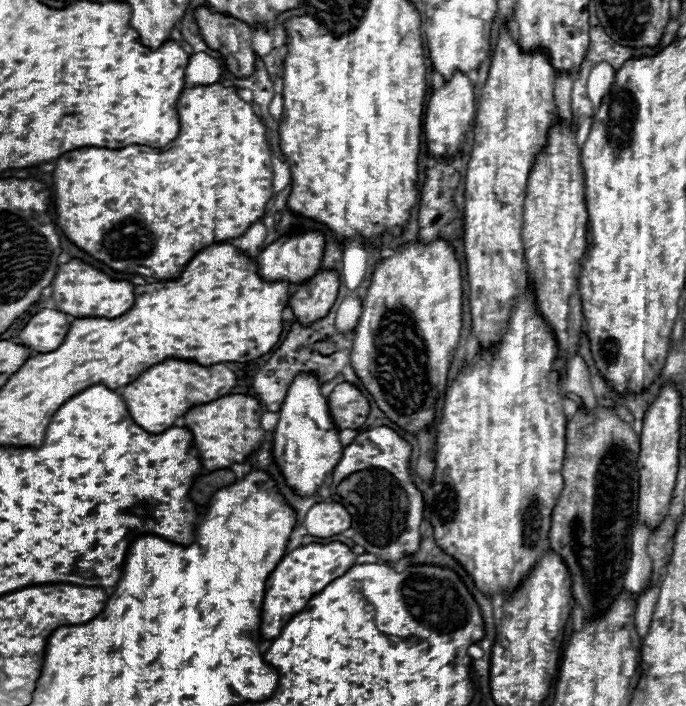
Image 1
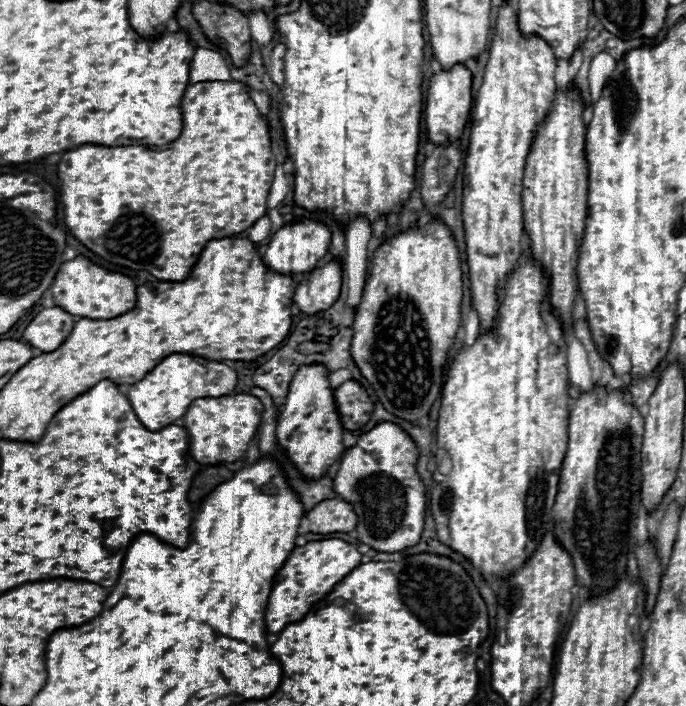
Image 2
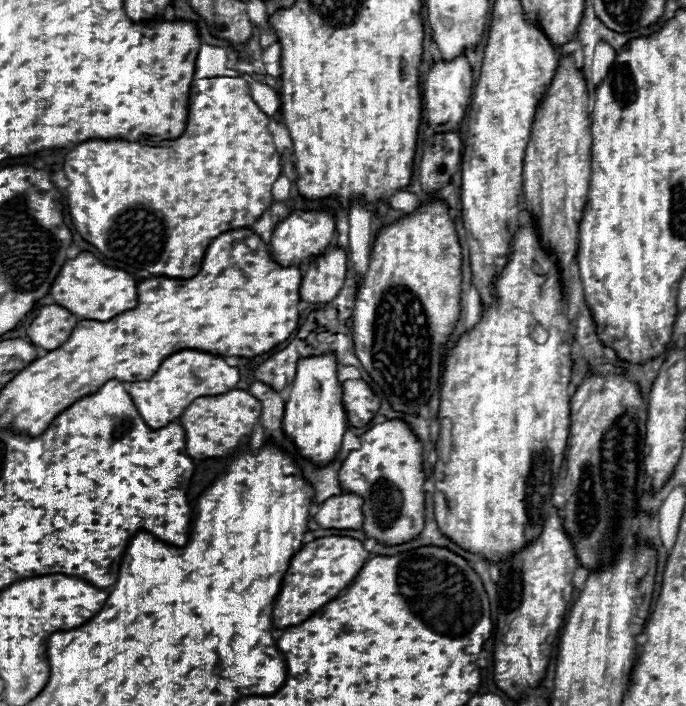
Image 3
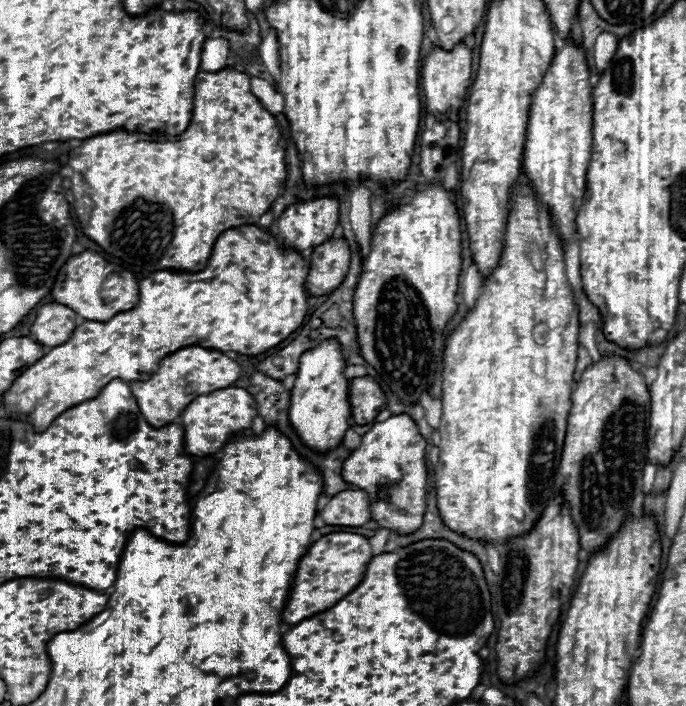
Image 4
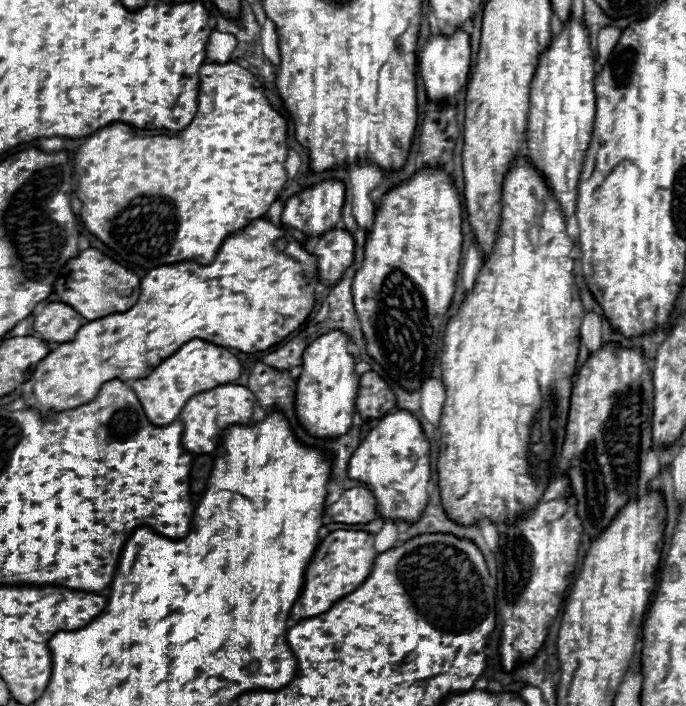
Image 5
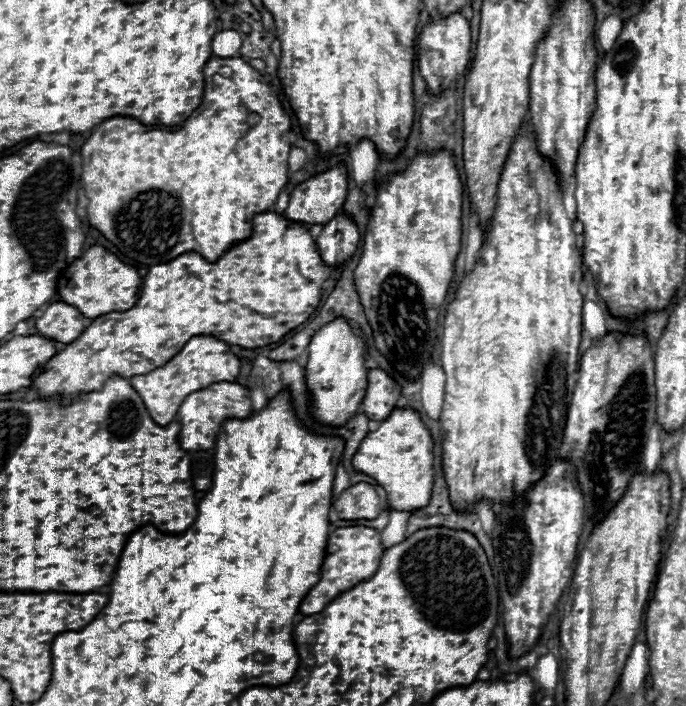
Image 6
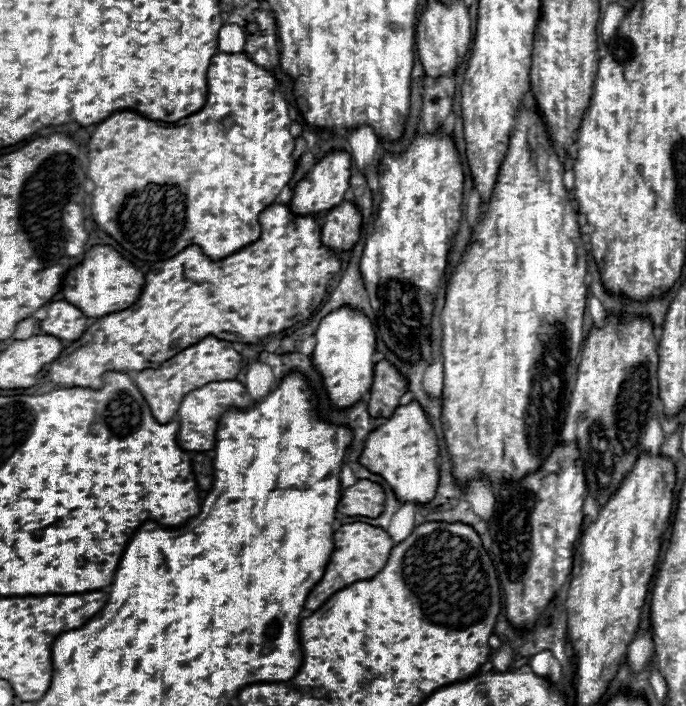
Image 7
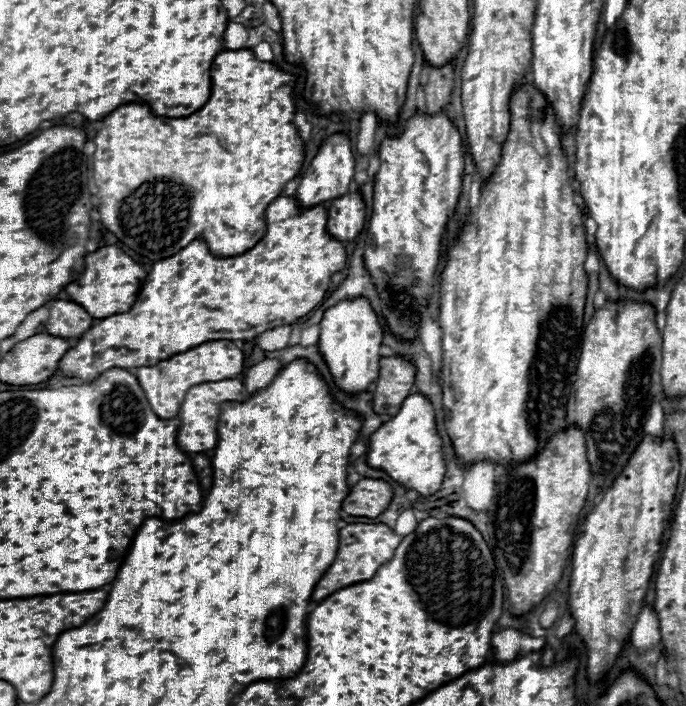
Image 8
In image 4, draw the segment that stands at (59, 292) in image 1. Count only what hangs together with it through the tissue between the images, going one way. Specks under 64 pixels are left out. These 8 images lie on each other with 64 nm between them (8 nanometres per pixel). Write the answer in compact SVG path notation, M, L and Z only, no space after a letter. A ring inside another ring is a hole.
M84 250L82 254L68 258L68 262L60 268L52 288L52 296L58 304L66 304L86 320L108 320L118 312L126 312L136 306L138 280L132 272L106 262L94 250Z

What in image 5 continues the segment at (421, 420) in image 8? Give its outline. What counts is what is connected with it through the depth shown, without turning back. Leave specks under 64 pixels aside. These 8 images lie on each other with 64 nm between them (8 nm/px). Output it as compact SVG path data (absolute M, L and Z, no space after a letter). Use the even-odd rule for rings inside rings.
M396 410L394 414L384 416L352 454L348 462L348 478L360 480L374 492L384 520L418 520L422 508L428 504L426 488L430 482L430 442L418 418L408 410Z

